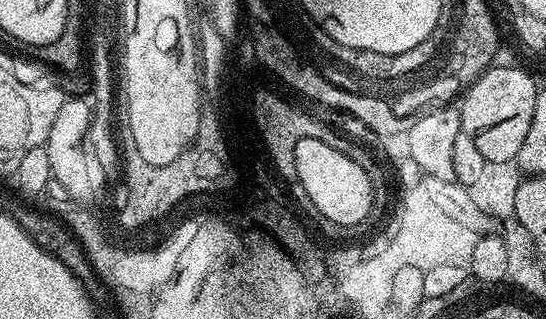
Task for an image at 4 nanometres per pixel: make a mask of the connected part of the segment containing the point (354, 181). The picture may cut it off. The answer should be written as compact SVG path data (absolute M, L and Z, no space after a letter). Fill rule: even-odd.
M304 138L296 143L293 172L326 220L340 226L360 223L373 207L376 190L369 182L364 167L352 160L339 146L328 146L319 139Z

